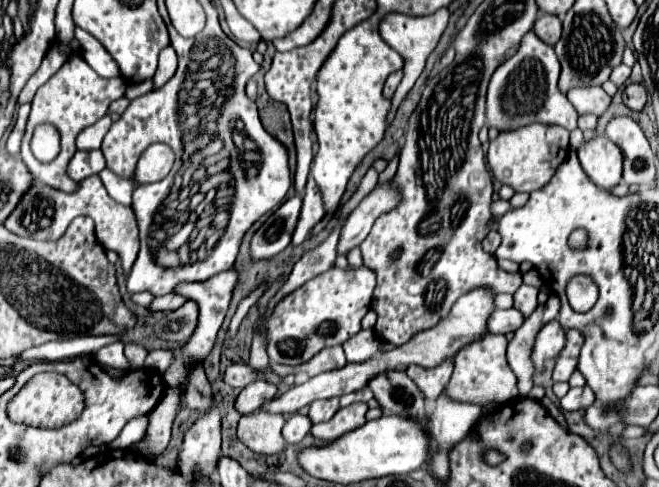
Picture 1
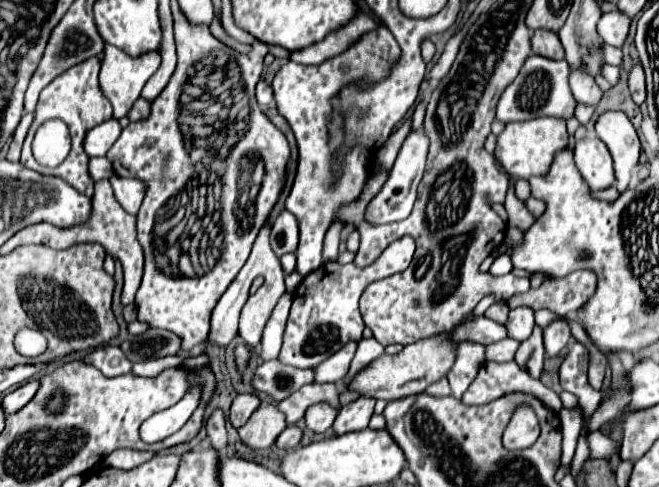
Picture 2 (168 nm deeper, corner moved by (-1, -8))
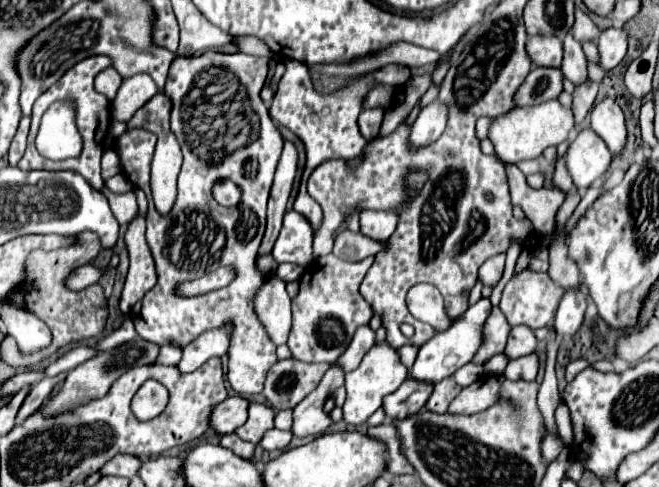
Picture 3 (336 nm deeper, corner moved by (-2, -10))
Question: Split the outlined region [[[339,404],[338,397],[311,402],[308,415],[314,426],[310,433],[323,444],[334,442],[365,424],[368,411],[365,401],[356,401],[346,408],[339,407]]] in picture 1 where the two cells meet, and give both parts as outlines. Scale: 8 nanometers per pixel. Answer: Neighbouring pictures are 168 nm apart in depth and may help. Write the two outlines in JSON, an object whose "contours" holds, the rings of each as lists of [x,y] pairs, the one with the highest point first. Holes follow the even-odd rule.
{"contours":[[[[338,397],[330,399],[320,399],[311,402],[309,410],[309,418],[311,423],[317,424],[331,419],[337,410],[339,410],[340,400]]],[[[356,401],[346,408],[340,407],[331,419],[314,424],[310,433],[323,444],[334,442],[335,439],[347,435],[350,430],[363,426],[367,411],[368,405],[365,401]]]]}

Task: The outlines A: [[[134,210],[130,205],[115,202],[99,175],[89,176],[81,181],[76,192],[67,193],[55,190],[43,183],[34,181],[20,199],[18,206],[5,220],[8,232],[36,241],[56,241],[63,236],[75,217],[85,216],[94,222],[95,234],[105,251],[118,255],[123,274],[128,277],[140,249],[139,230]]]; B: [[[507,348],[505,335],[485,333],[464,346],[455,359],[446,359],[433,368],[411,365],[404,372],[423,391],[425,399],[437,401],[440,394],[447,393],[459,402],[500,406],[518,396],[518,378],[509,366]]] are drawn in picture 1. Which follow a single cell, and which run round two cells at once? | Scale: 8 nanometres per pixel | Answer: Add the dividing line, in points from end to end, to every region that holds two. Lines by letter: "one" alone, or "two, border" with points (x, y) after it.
A: one
B: two, border (454, 359), (453, 369), (444, 392)

